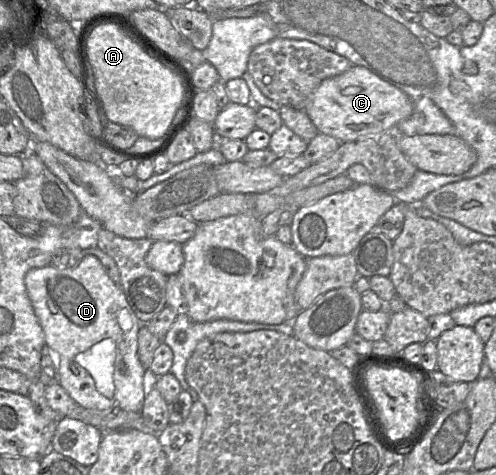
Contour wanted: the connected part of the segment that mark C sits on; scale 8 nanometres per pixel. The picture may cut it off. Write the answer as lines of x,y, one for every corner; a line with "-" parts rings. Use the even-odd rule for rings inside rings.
354,65
339,75
323,80
306,101
304,111
320,133
333,136
343,143
393,132
399,122
412,114
413,104
399,88
369,69

